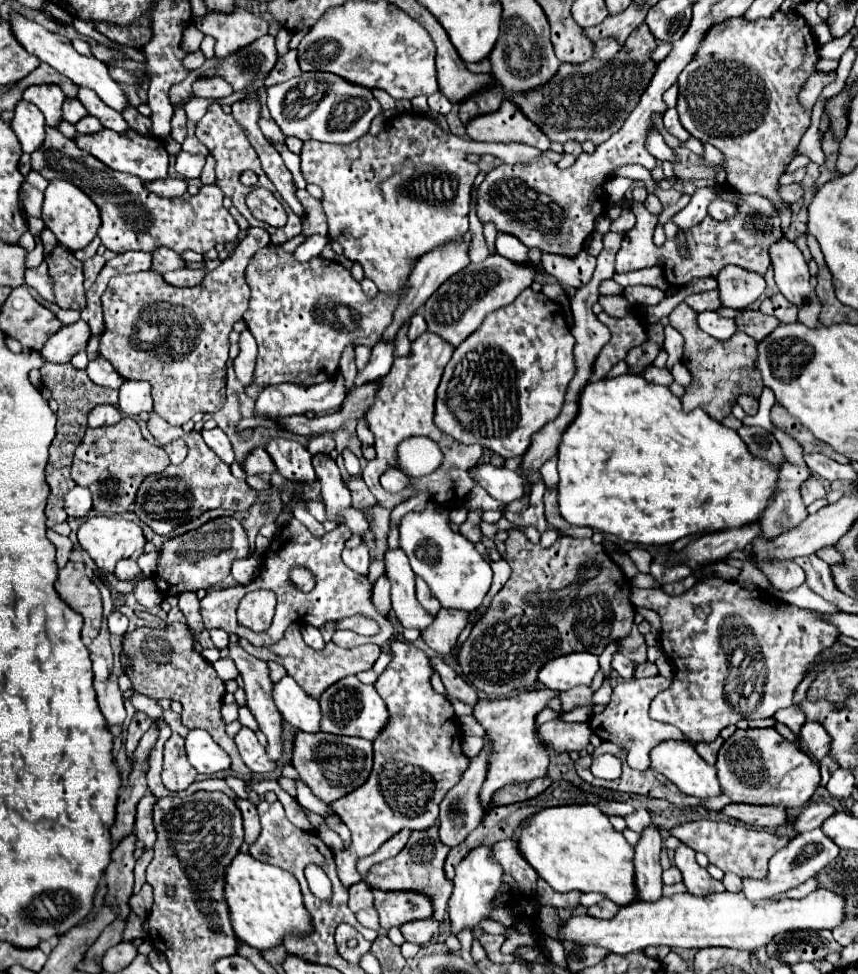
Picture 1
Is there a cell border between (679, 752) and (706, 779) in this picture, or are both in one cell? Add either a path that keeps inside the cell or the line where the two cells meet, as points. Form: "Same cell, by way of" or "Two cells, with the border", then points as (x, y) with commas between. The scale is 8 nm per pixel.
Same cell, by way of (692, 766)

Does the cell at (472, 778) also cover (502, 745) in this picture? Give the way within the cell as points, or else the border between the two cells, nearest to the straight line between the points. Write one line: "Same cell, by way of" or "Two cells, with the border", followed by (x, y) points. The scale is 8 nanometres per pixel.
Two cells, with the border (485, 815), (483, 807), (480, 806), (479, 791), (483, 786), (484, 778), (487, 776), (488, 756), (490, 756), (492, 749), (491, 739), (486, 736)

